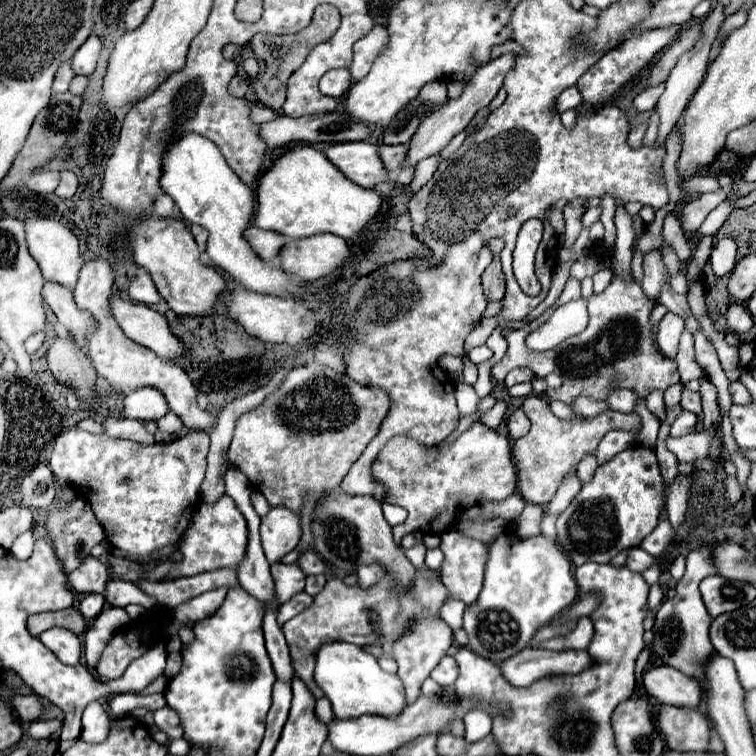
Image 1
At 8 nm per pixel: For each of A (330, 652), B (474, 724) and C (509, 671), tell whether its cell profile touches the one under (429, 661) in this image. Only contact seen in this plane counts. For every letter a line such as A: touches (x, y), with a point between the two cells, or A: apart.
A: touches (403, 688)
B: apart
C: apart

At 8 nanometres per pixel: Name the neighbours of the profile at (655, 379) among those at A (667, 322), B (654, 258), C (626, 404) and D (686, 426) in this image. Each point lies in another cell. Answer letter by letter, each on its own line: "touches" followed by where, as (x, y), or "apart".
A: touches (658, 348)
B: touches (646, 295)
C: touches (622, 388)
D: apart

